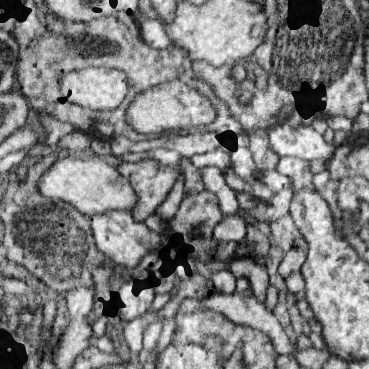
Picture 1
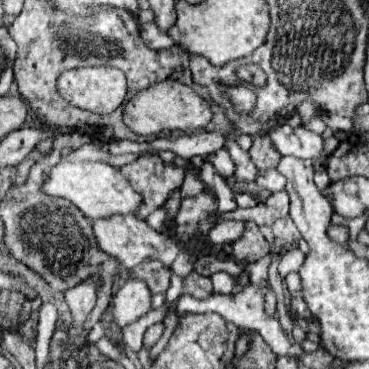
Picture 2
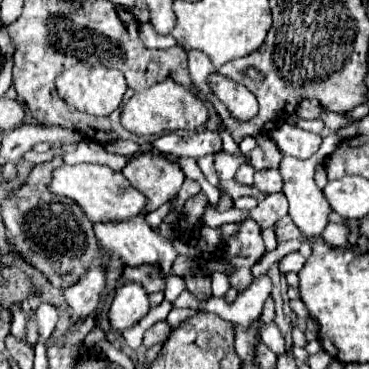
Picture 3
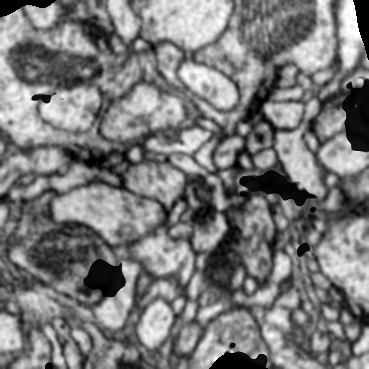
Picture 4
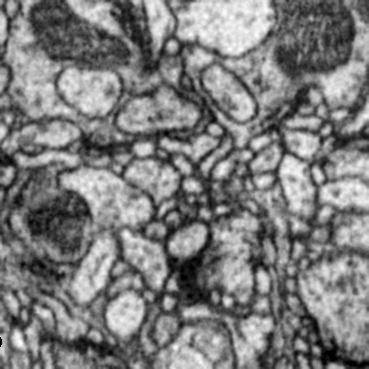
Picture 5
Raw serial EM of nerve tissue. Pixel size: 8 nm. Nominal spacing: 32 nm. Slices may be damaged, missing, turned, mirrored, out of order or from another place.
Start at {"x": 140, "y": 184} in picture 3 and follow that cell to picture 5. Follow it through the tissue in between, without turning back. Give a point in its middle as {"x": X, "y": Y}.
{"x": 159, "y": 179}

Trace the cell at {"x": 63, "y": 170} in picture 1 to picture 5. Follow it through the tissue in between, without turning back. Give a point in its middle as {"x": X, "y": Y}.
{"x": 111, "y": 203}

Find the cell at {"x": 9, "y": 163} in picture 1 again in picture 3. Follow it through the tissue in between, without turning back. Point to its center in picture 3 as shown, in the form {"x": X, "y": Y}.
{"x": 20, "y": 141}

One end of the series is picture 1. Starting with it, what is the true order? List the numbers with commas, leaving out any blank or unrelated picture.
1, 2, 3, 4, 5

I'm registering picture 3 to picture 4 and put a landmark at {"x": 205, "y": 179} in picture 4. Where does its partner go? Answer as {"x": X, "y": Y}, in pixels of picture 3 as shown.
{"x": 201, "y": 187}

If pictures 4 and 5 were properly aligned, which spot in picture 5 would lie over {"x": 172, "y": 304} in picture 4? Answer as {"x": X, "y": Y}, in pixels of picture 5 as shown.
{"x": 147, "y": 295}

